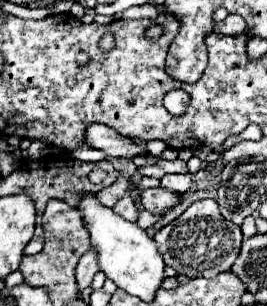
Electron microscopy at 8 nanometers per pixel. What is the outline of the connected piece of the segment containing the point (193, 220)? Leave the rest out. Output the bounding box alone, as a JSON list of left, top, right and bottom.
[154,200,242,278]

